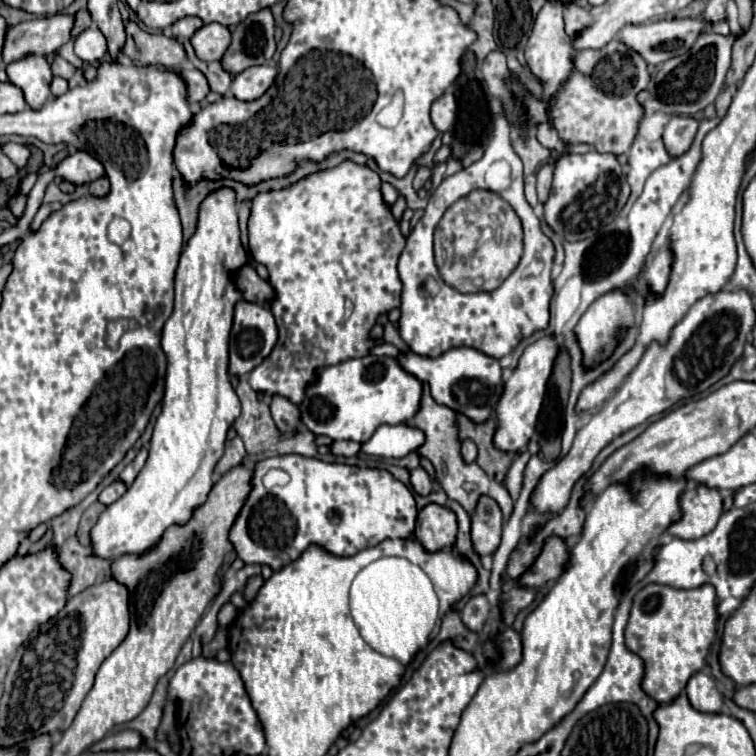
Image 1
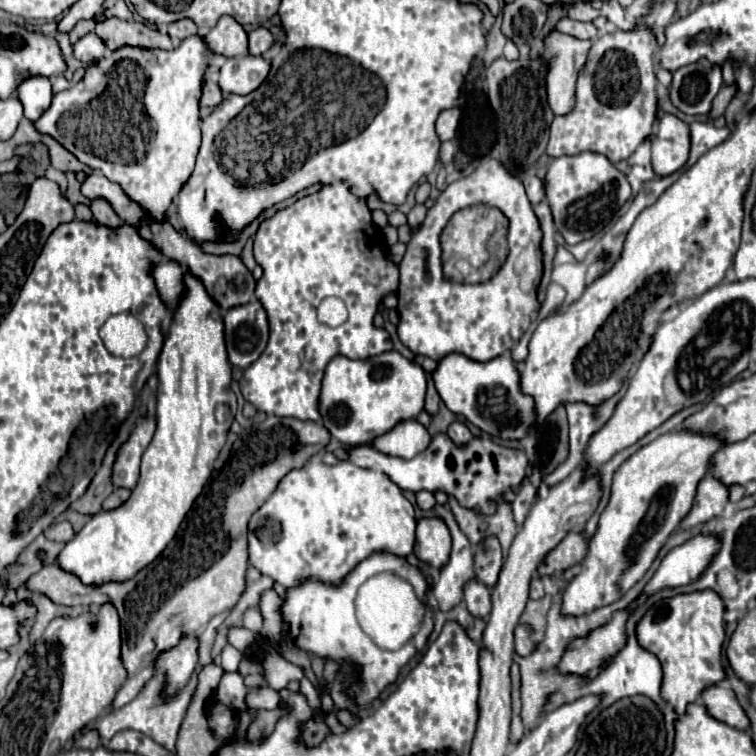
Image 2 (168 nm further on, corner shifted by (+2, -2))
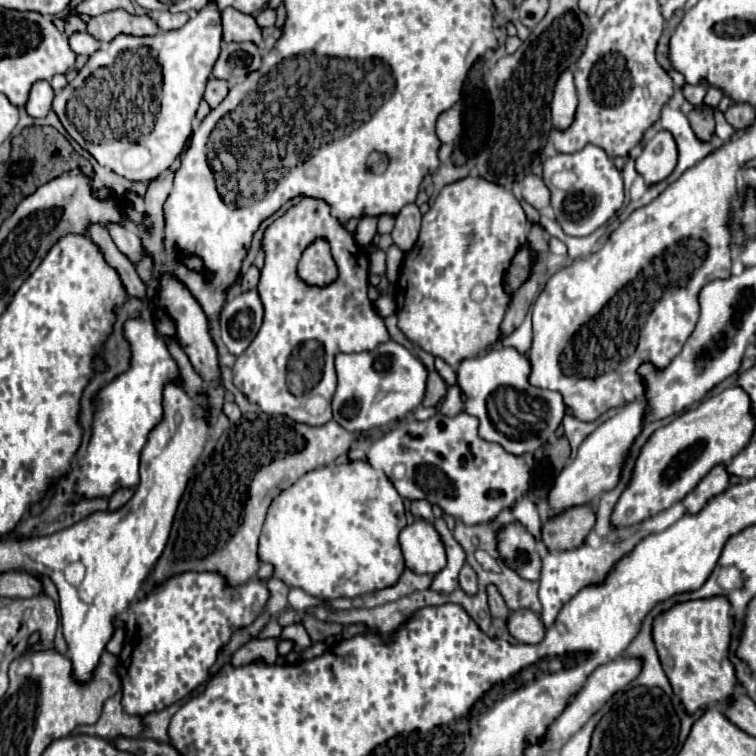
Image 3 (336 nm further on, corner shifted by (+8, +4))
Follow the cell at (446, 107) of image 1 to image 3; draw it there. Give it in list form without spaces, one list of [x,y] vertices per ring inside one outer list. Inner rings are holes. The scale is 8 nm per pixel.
[[[451,107],[443,111],[437,119],[437,137],[441,143],[453,143],[459,137],[461,131],[461,111],[457,107]]]

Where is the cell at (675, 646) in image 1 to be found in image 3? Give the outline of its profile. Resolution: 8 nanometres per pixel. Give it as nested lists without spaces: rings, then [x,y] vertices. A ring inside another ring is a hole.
[[[723,595],[675,603],[669,611],[653,619],[651,635],[673,693],[681,699],[687,713],[693,715],[703,707],[715,703],[725,705],[729,701],[737,679],[733,665],[727,659],[731,641],[731,605]]]

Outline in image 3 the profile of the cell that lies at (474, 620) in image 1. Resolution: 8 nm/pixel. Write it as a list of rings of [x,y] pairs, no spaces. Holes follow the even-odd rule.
[[[465,563],[461,573],[459,573],[459,587],[467,593],[467,595],[477,595],[477,575],[475,571]]]

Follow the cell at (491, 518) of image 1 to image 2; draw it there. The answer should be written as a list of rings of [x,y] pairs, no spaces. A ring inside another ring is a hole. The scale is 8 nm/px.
[[[487,537],[475,547],[475,577],[487,587],[495,587],[501,567],[503,555],[499,541],[495,537]]]

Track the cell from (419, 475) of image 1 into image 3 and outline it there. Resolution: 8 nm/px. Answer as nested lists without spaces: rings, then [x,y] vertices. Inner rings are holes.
[[[417,499],[411,503],[411,513],[419,519],[425,521],[433,521],[433,511],[431,511],[431,503],[427,499]]]

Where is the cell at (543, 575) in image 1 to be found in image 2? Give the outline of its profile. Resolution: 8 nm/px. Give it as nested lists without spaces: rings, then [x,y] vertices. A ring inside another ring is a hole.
[[[571,531],[555,549],[551,549],[551,553],[547,553],[547,557],[541,561],[537,573],[553,575],[553,569],[565,571],[571,565],[581,563],[585,559],[585,555],[587,555],[587,539],[579,531]]]

